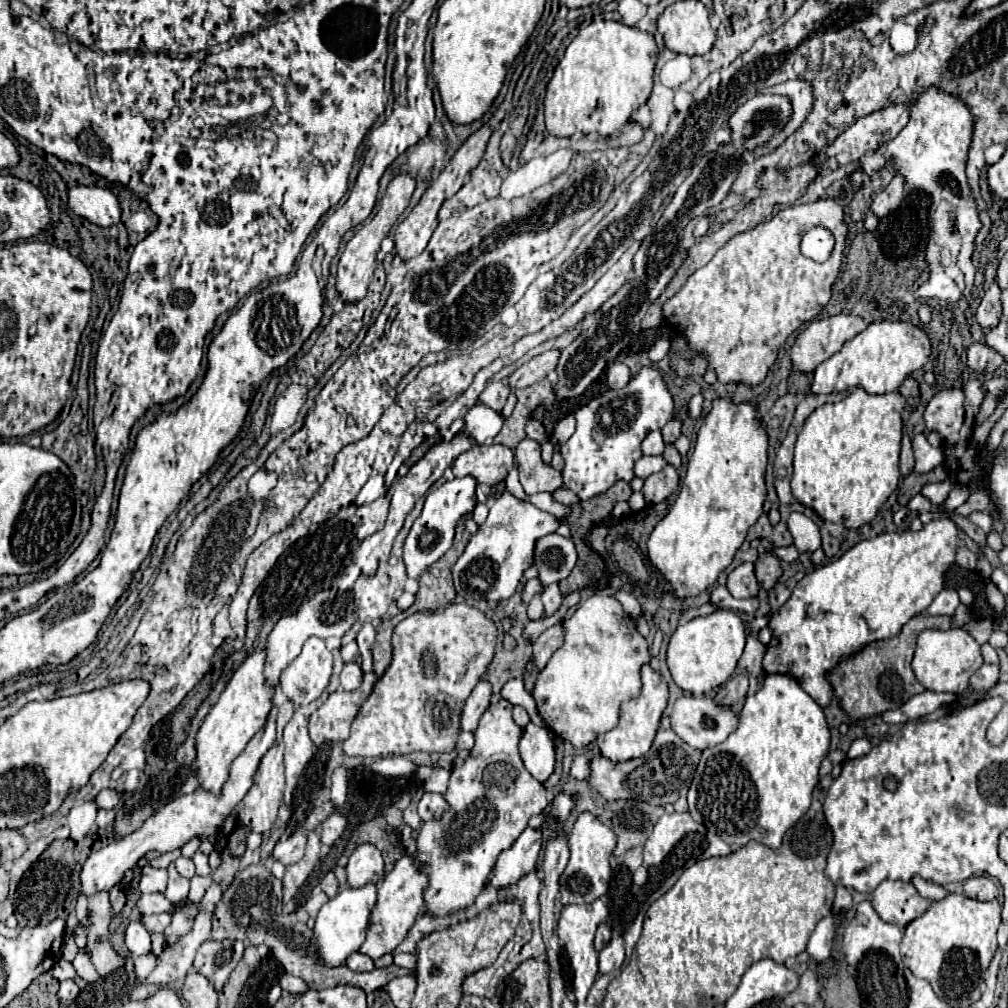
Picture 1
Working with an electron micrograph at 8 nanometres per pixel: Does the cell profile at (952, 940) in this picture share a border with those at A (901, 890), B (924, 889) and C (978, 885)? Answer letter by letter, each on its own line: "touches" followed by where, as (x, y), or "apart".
A: touches (919, 916)
B: touches (941, 898)
C: touches (975, 898)

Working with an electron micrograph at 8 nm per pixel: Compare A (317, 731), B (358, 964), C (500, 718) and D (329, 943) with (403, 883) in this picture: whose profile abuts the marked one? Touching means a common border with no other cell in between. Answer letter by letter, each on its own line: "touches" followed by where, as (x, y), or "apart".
A: apart
B: touches (366, 955)
C: touches (425, 888)
D: touches (370, 917)

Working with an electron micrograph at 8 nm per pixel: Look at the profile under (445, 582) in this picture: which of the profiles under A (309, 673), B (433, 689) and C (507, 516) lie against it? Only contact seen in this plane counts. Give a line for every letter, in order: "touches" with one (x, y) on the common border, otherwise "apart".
A: apart
B: touches (436, 609)
C: touches (453, 566)

